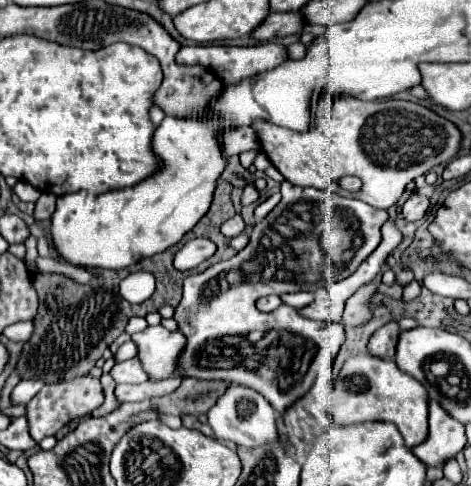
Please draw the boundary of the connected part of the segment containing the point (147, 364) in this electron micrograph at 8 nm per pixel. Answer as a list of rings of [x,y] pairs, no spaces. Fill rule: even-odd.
[[[162,325],[146,327],[132,335],[138,347],[138,359],[148,373],[150,381],[162,381],[170,377],[180,377],[178,357],[186,347],[186,335],[180,331],[168,331]]]

